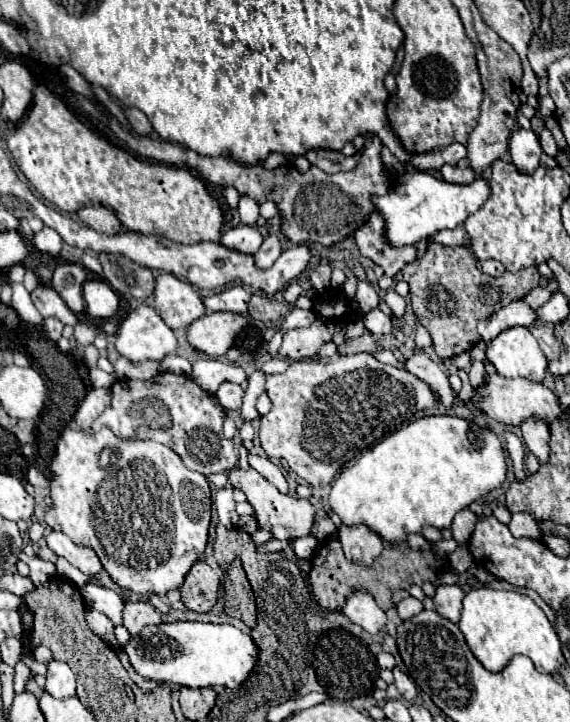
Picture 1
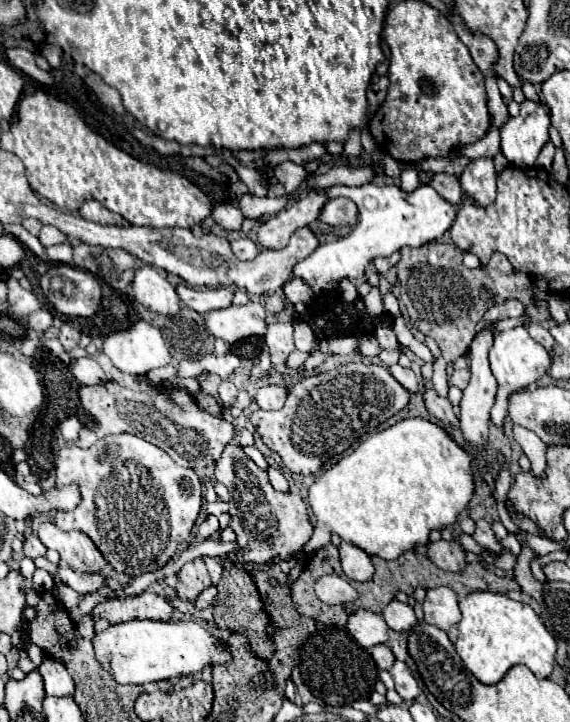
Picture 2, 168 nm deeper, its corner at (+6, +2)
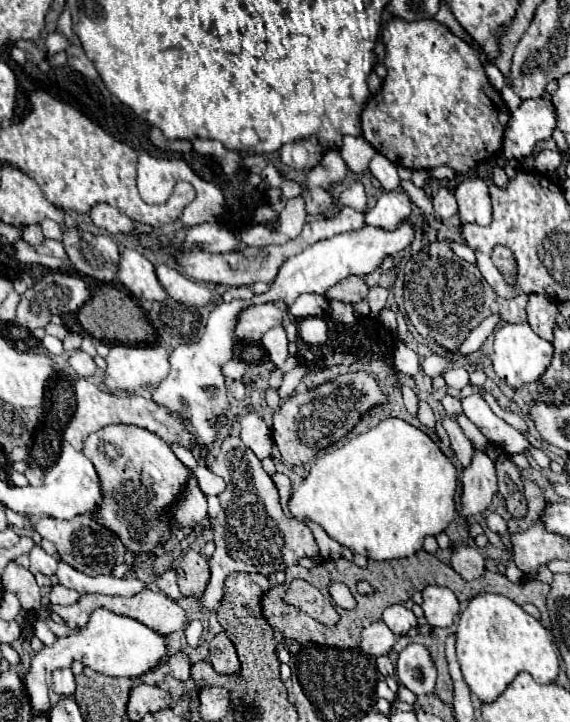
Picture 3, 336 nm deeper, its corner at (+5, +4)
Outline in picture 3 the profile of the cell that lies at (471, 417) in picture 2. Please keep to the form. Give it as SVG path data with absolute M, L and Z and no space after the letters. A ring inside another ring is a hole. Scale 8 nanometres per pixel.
M476 451L470 467L464 469L460 481L462 481L462 515L470 519L476 513L486 511L486 507L492 503L494 493L498 491L494 461L486 453Z

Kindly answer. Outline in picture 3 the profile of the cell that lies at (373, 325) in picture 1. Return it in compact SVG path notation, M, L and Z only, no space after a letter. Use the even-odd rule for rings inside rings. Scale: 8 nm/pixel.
M400 343L394 351L394 367L398 371L402 371L404 375L410 375L414 377L418 371L420 371L420 363L418 363L418 357L414 355L414 351L410 351L404 343Z

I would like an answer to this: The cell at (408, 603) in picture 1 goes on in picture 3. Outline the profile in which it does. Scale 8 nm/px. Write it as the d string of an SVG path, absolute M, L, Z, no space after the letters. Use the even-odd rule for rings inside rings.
M390 605L384 613L382 613L382 621L390 627L390 631L394 635L406 635L412 627L416 627L416 615L406 609L404 605Z

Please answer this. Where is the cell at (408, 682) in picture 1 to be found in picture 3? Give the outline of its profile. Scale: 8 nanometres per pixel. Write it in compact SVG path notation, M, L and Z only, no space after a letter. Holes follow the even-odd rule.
M410 643L400 651L396 663L398 681L416 695L428 695L436 685L436 665L430 651L420 643Z

